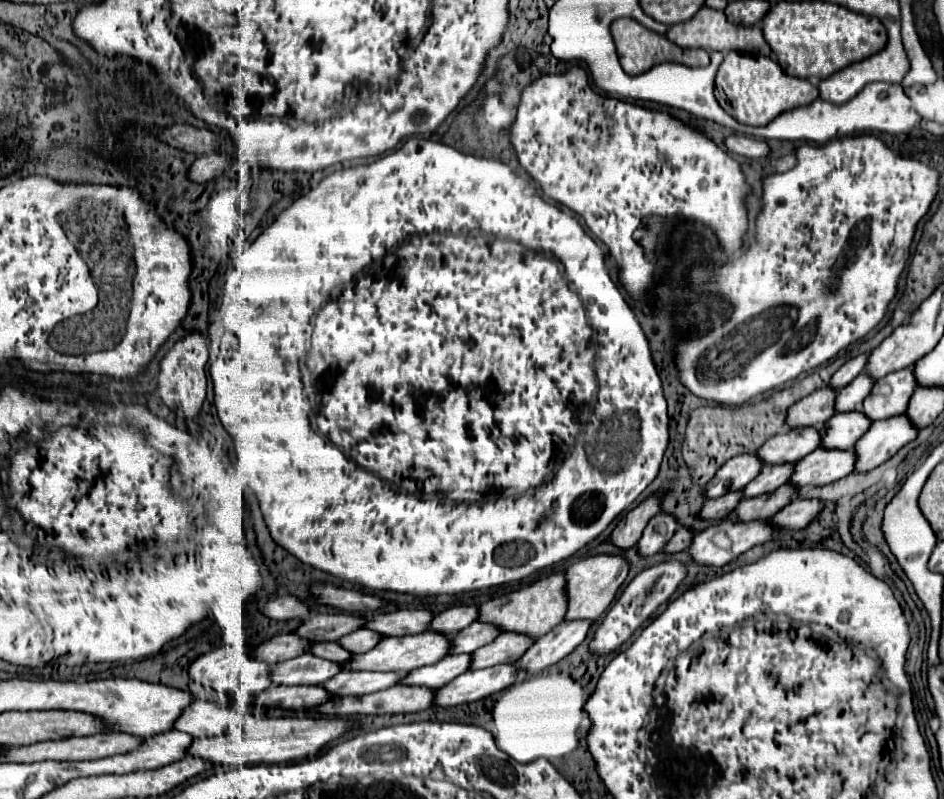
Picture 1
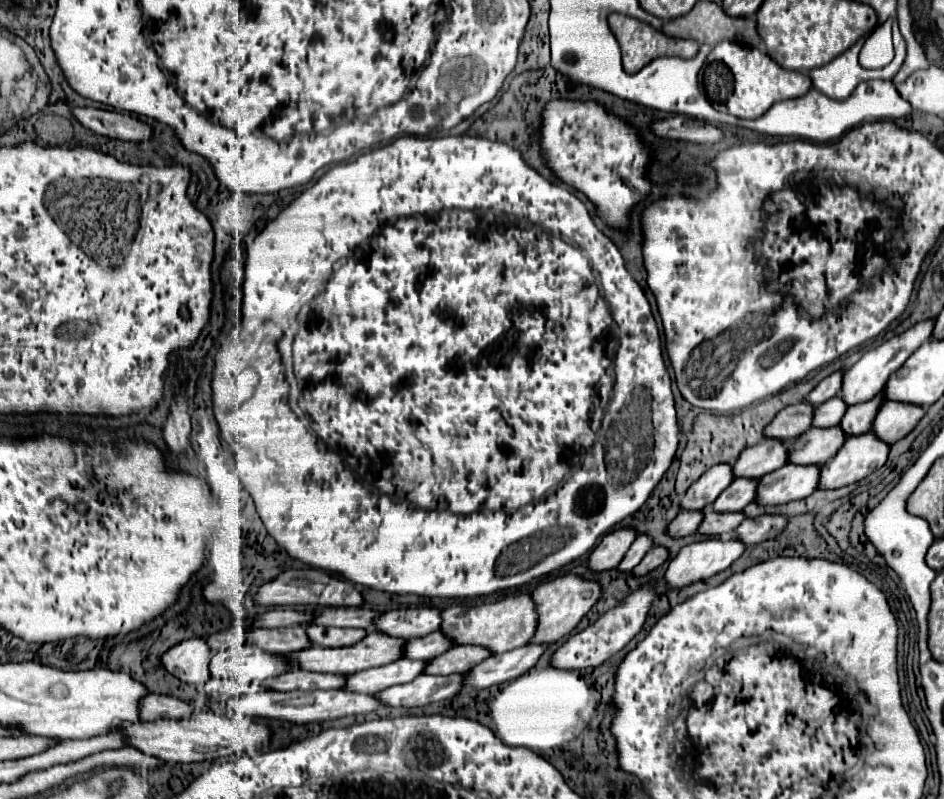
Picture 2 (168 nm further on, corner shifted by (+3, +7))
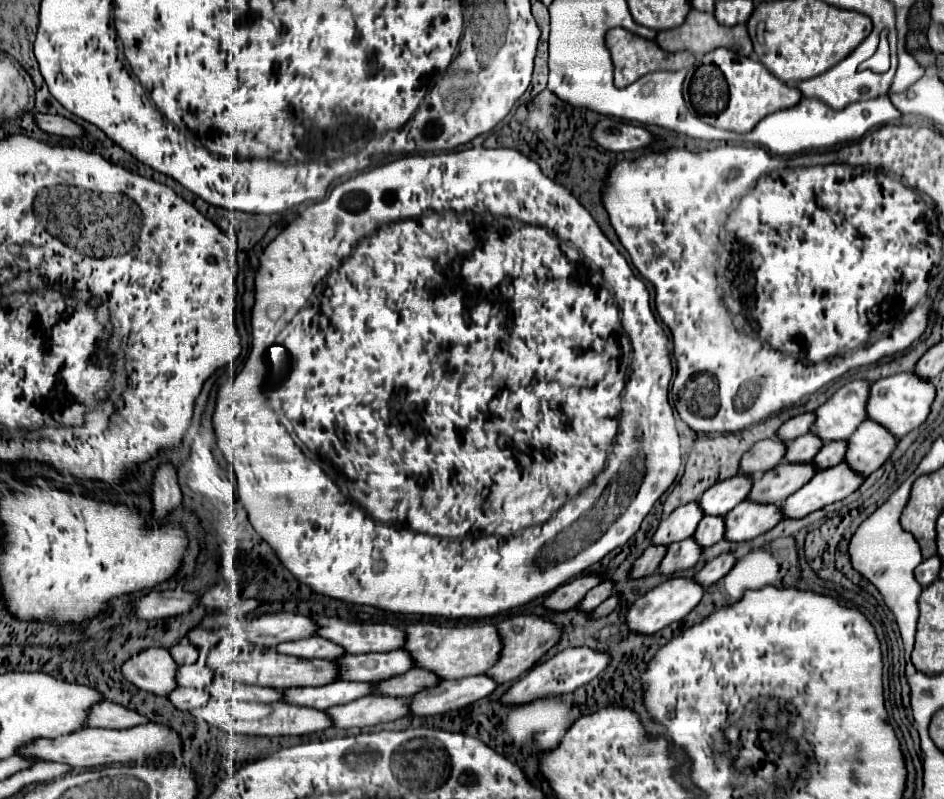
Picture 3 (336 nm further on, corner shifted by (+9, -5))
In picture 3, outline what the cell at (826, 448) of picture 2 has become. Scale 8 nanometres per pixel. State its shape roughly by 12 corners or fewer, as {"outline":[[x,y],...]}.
{"outline":[[780,462],[754,480],[756,502],[784,502],[816,474],[810,462]]}

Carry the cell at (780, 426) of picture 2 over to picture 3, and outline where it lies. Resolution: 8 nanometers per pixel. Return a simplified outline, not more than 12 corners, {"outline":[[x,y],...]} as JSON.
{"outline":[[758,440],[742,458],[740,472],[758,474],[780,464],[786,444]]}

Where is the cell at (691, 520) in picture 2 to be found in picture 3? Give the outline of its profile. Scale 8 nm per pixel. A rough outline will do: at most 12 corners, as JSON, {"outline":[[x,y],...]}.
{"outline":[[648,546],[634,562],[632,576],[650,576],[666,556],[668,546]]}

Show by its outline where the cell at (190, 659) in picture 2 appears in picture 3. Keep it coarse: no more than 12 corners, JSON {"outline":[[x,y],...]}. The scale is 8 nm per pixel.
{"outline":[[148,648],[122,666],[134,686],[158,696],[178,688],[166,648]]}

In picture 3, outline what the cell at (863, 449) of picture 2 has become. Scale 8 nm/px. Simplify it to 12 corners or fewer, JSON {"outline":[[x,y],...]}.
{"outline":[[848,462],[820,470],[784,502],[802,518],[844,500],[866,476]]}

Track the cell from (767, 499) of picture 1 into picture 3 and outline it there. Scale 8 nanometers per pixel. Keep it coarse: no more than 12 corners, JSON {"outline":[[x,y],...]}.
{"outline":[[694,536],[672,542],[658,570],[672,576],[704,554]]}

